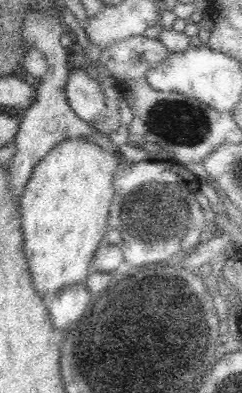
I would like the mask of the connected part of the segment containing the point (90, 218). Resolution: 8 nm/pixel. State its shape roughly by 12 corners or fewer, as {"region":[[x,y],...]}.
{"region":[[66,139],[19,200],[40,297],[83,283],[118,159]]}

